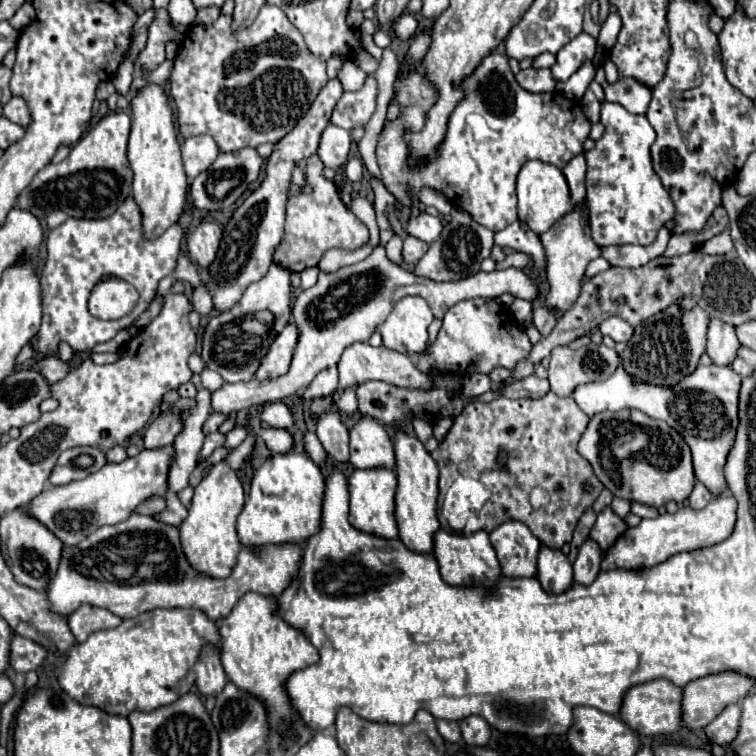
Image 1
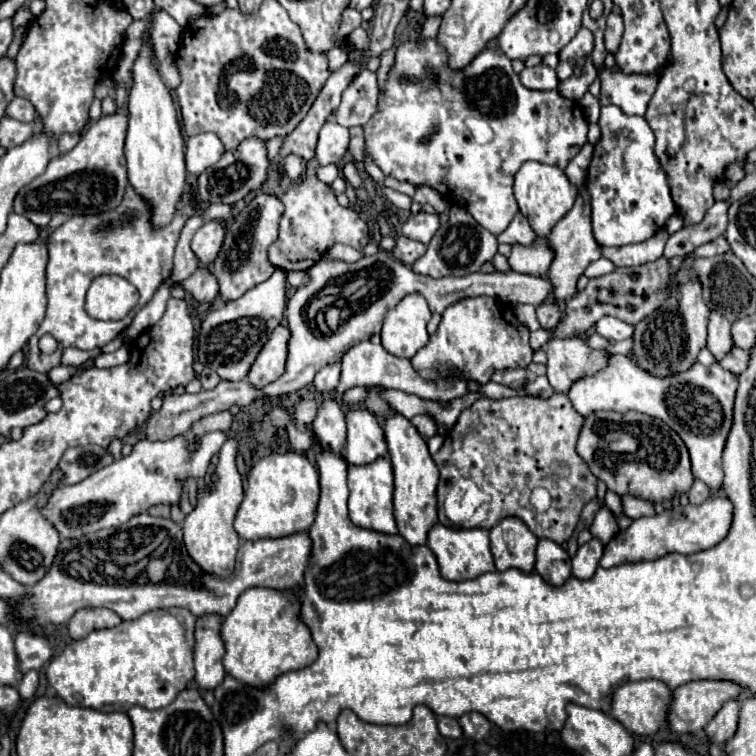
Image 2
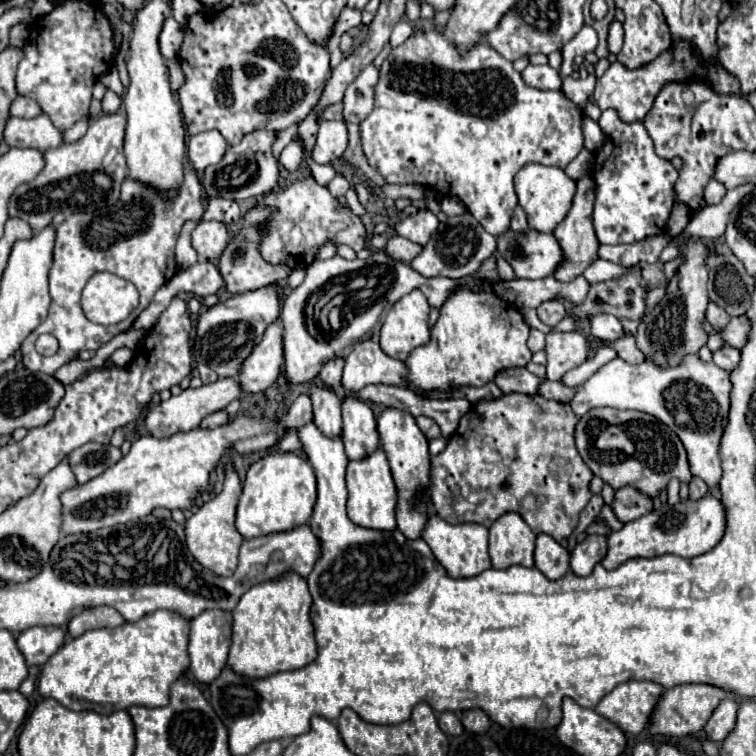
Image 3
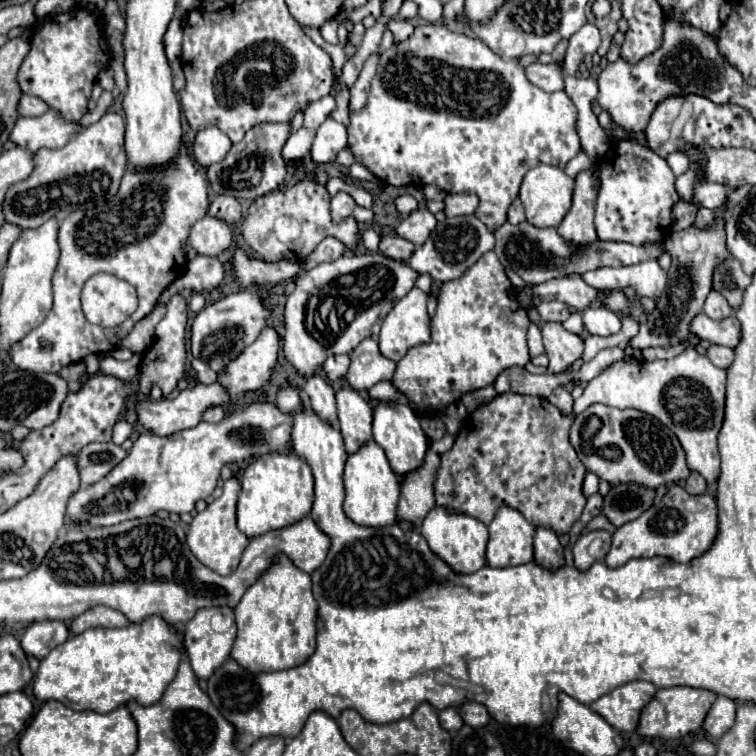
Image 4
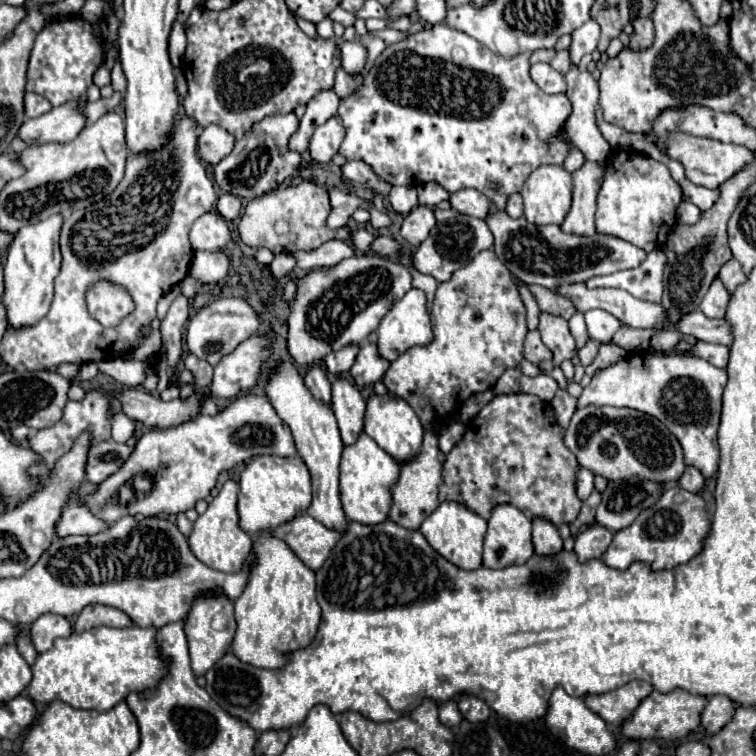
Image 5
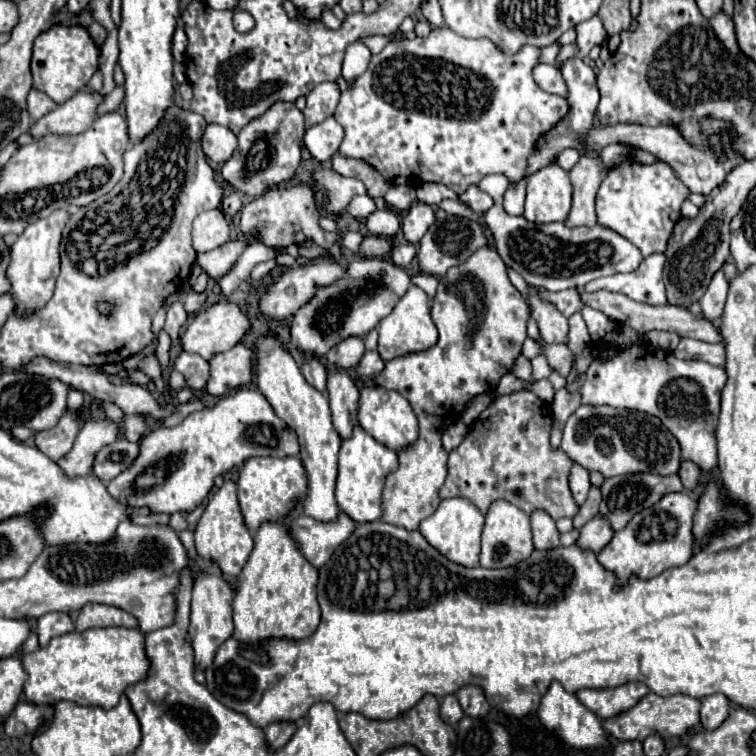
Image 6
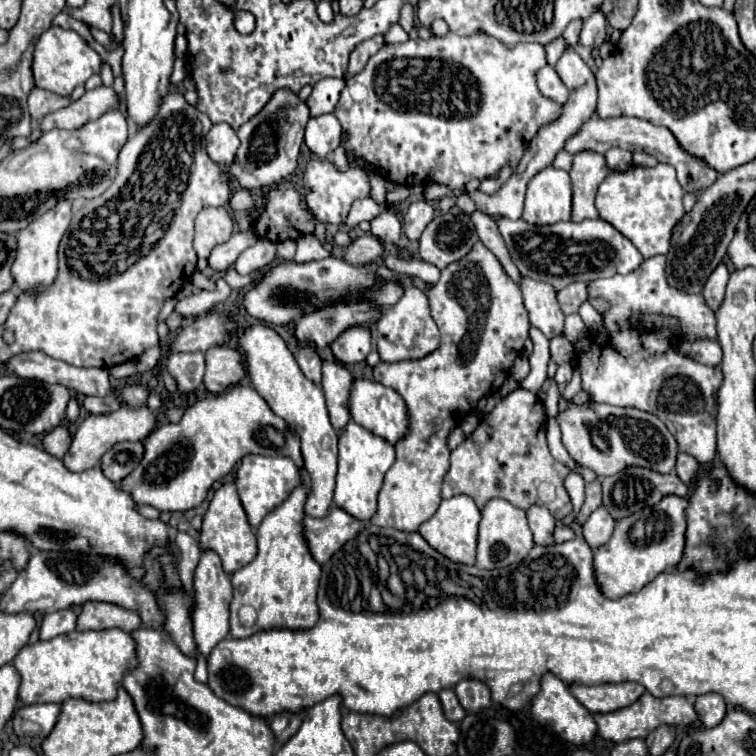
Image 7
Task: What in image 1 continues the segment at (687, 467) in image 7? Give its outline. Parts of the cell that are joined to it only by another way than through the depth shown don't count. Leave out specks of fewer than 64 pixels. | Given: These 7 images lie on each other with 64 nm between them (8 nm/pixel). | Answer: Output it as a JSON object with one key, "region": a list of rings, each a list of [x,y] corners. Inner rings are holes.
{"region":[[[696,482],[696,486],[694,486],[694,490],[692,490],[688,502],[690,502],[690,506],[692,506],[694,510],[700,510],[700,508],[704,508],[712,498],[714,498],[714,496],[704,488],[704,484]]]}

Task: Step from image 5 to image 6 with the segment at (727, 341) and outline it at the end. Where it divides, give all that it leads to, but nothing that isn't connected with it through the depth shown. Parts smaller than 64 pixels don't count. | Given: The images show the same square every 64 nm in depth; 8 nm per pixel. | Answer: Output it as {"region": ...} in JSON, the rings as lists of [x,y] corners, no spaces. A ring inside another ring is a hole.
{"region":[[[578,290],[578,292],[580,292],[580,298],[582,298],[582,304],[584,306],[596,308],[596,310],[604,312],[606,316],[614,318],[618,324],[630,326],[630,328],[634,328],[634,330],[638,330],[642,334],[646,334],[650,330],[668,330],[668,332],[676,332],[676,334],[686,336],[686,338],[698,338],[698,340],[704,340],[704,342],[724,342],[722,332],[720,332],[720,328],[716,324],[712,324],[706,318],[694,316],[688,310],[682,310],[682,308],[676,308],[676,306],[650,306],[650,304],[640,304],[640,302],[634,302],[632,298],[620,294],[620,292],[608,292],[608,290],[598,290],[598,292]]]}

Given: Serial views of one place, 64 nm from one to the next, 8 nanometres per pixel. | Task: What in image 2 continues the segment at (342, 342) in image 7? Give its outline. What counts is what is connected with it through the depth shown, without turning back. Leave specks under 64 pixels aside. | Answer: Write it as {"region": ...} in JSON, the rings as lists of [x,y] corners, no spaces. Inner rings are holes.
{"region":[[[328,364],[324,366],[316,378],[314,378],[314,388],[318,394],[330,394],[334,392],[334,388],[338,386],[338,378],[340,378],[340,364]]]}

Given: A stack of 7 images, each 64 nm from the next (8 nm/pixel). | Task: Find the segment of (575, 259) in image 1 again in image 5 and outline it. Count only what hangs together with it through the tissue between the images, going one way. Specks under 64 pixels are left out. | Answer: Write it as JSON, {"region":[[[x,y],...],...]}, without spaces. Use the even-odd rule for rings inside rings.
{"region":[[[584,162],[584,166],[572,174],[574,180],[572,208],[566,214],[564,222],[560,224],[562,232],[576,236],[596,234],[594,212],[596,212],[596,194],[600,190],[602,178],[604,178],[602,164],[592,164],[592,162]]]}

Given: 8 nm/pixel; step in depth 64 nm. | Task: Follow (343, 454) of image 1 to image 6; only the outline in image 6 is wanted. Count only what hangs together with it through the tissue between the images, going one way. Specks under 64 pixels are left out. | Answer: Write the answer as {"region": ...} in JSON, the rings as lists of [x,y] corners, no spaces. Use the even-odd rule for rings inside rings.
{"region":[[[308,358],[304,364],[302,364],[302,374],[306,378],[306,382],[310,386],[314,386],[318,392],[326,394],[326,378],[328,378],[328,372],[326,372],[326,366],[322,366],[322,362],[318,358]]]}

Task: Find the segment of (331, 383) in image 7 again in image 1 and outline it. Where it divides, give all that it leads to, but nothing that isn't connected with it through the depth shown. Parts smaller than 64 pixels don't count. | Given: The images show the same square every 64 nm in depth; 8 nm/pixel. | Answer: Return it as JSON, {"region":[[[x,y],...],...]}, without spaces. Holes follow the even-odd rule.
{"region":[[[360,420],[350,432],[350,464],[354,468],[392,468],[396,470],[396,454],[388,430],[376,420]]]}

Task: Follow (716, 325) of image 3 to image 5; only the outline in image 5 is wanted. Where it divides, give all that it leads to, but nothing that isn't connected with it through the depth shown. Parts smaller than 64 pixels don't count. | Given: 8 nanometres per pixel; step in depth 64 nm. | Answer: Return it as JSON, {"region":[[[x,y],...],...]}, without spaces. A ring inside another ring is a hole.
{"region":[[[716,278],[708,290],[708,294],[704,296],[700,310],[706,316],[726,316],[726,308],[728,308],[728,292],[724,288],[724,284],[720,284],[720,280]]]}

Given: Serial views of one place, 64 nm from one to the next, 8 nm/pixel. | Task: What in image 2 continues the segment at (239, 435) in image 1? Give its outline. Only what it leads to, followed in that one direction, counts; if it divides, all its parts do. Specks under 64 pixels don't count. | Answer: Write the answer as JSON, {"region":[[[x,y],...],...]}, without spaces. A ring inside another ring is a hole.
{"region":[[[230,436],[226,444],[220,450],[220,462],[216,464],[216,480],[210,482],[208,486],[198,490],[196,496],[196,506],[194,510],[186,516],[182,530],[184,530],[184,546],[190,554],[190,558],[208,574],[216,576],[230,576],[234,572],[236,564],[236,552],[240,546],[240,538],[232,526],[236,512],[242,504],[244,490],[242,490],[242,478],[236,470],[236,450],[238,450],[240,438]]]}

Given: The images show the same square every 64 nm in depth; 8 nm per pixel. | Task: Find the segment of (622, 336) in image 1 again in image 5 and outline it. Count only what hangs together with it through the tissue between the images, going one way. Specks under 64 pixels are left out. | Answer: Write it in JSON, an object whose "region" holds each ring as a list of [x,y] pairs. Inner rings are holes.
{"region":[[[588,310],[588,312],[584,312],[584,318],[586,318],[590,338],[596,338],[600,342],[610,342],[612,336],[622,326],[620,320],[616,320],[616,316],[612,316],[610,312],[604,312],[604,310]]]}

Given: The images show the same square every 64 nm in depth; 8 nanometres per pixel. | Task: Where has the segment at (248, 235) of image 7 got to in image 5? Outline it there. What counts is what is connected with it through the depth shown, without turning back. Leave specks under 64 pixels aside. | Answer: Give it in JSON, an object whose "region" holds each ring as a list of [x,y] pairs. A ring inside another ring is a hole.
{"region":[[[194,252],[192,264],[190,264],[190,276],[198,284],[216,286],[226,278],[228,266],[230,266],[230,260],[224,252]]]}

